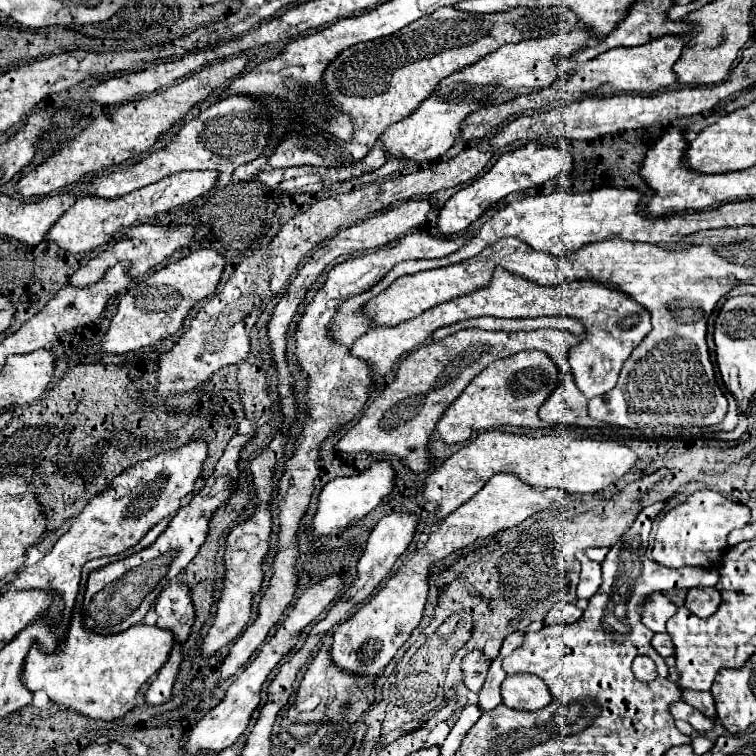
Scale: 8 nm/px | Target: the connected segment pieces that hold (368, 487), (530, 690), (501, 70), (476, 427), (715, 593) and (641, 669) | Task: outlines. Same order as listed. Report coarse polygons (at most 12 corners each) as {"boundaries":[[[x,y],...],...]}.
{"boundaries":[[[375,462],[319,494],[311,532],[337,534],[391,492],[393,470]],[[511,674],[501,684],[503,704],[539,710],[551,692],[539,676]],[[583,28],[507,44],[443,78],[391,124],[389,158],[439,160],[483,104],[573,70]],[[539,350],[491,362],[443,412],[445,444],[543,428],[559,366]],[[691,588],[685,606],[709,618],[721,604],[717,588]],[[649,656],[633,660],[633,674],[641,682],[657,676],[655,662]]]}

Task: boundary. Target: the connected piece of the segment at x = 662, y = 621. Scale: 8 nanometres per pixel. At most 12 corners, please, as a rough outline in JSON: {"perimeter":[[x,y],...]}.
{"perimeter":[[656,592],[641,621],[653,632],[666,632],[675,604]]}

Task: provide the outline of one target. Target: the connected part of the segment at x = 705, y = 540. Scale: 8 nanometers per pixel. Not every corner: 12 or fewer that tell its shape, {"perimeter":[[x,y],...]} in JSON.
{"perimeter":[[699,490],[659,522],[653,560],[719,568],[749,508]]}

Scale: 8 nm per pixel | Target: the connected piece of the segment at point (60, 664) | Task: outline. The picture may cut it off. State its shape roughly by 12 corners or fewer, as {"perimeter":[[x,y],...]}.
{"perimeter":[[137,624],[83,630],[55,652],[31,646],[29,692],[97,720],[135,706],[163,666],[171,632]]}

